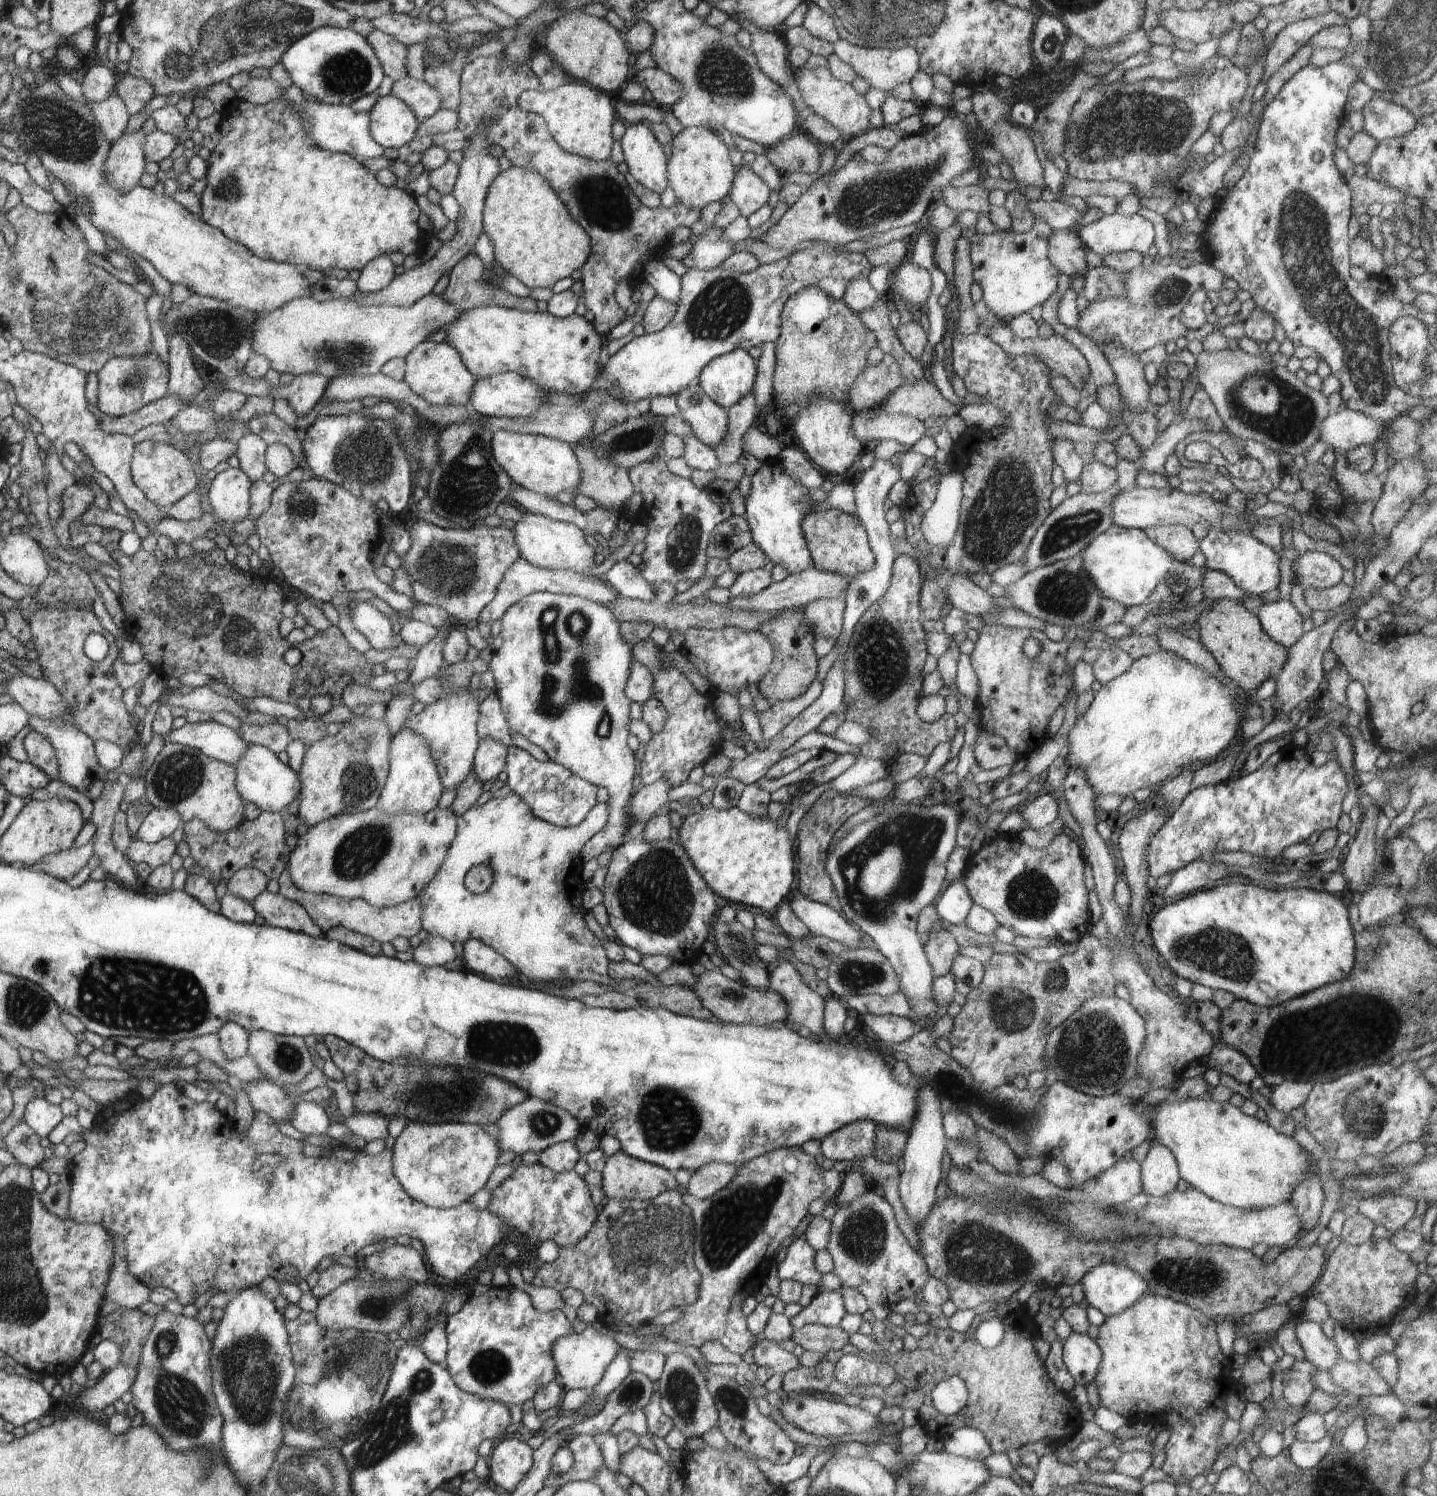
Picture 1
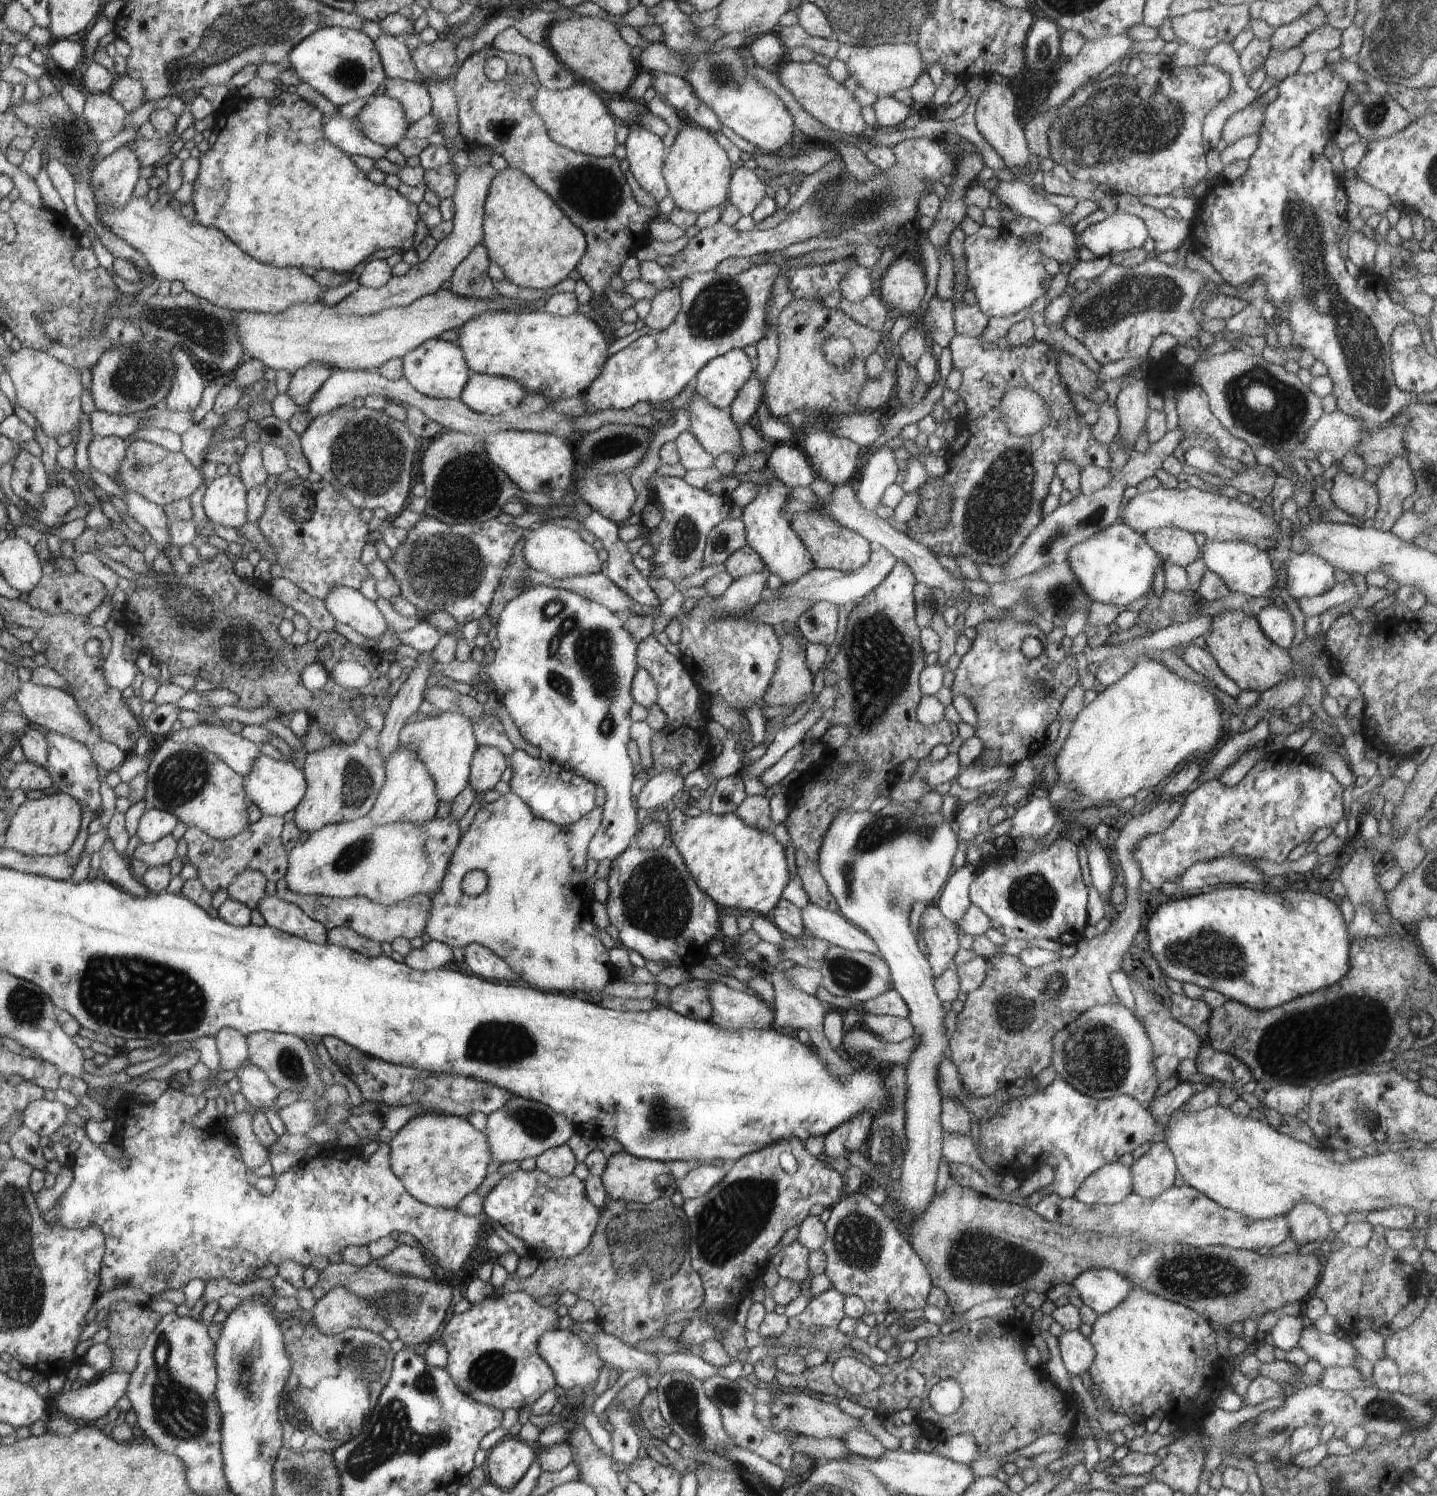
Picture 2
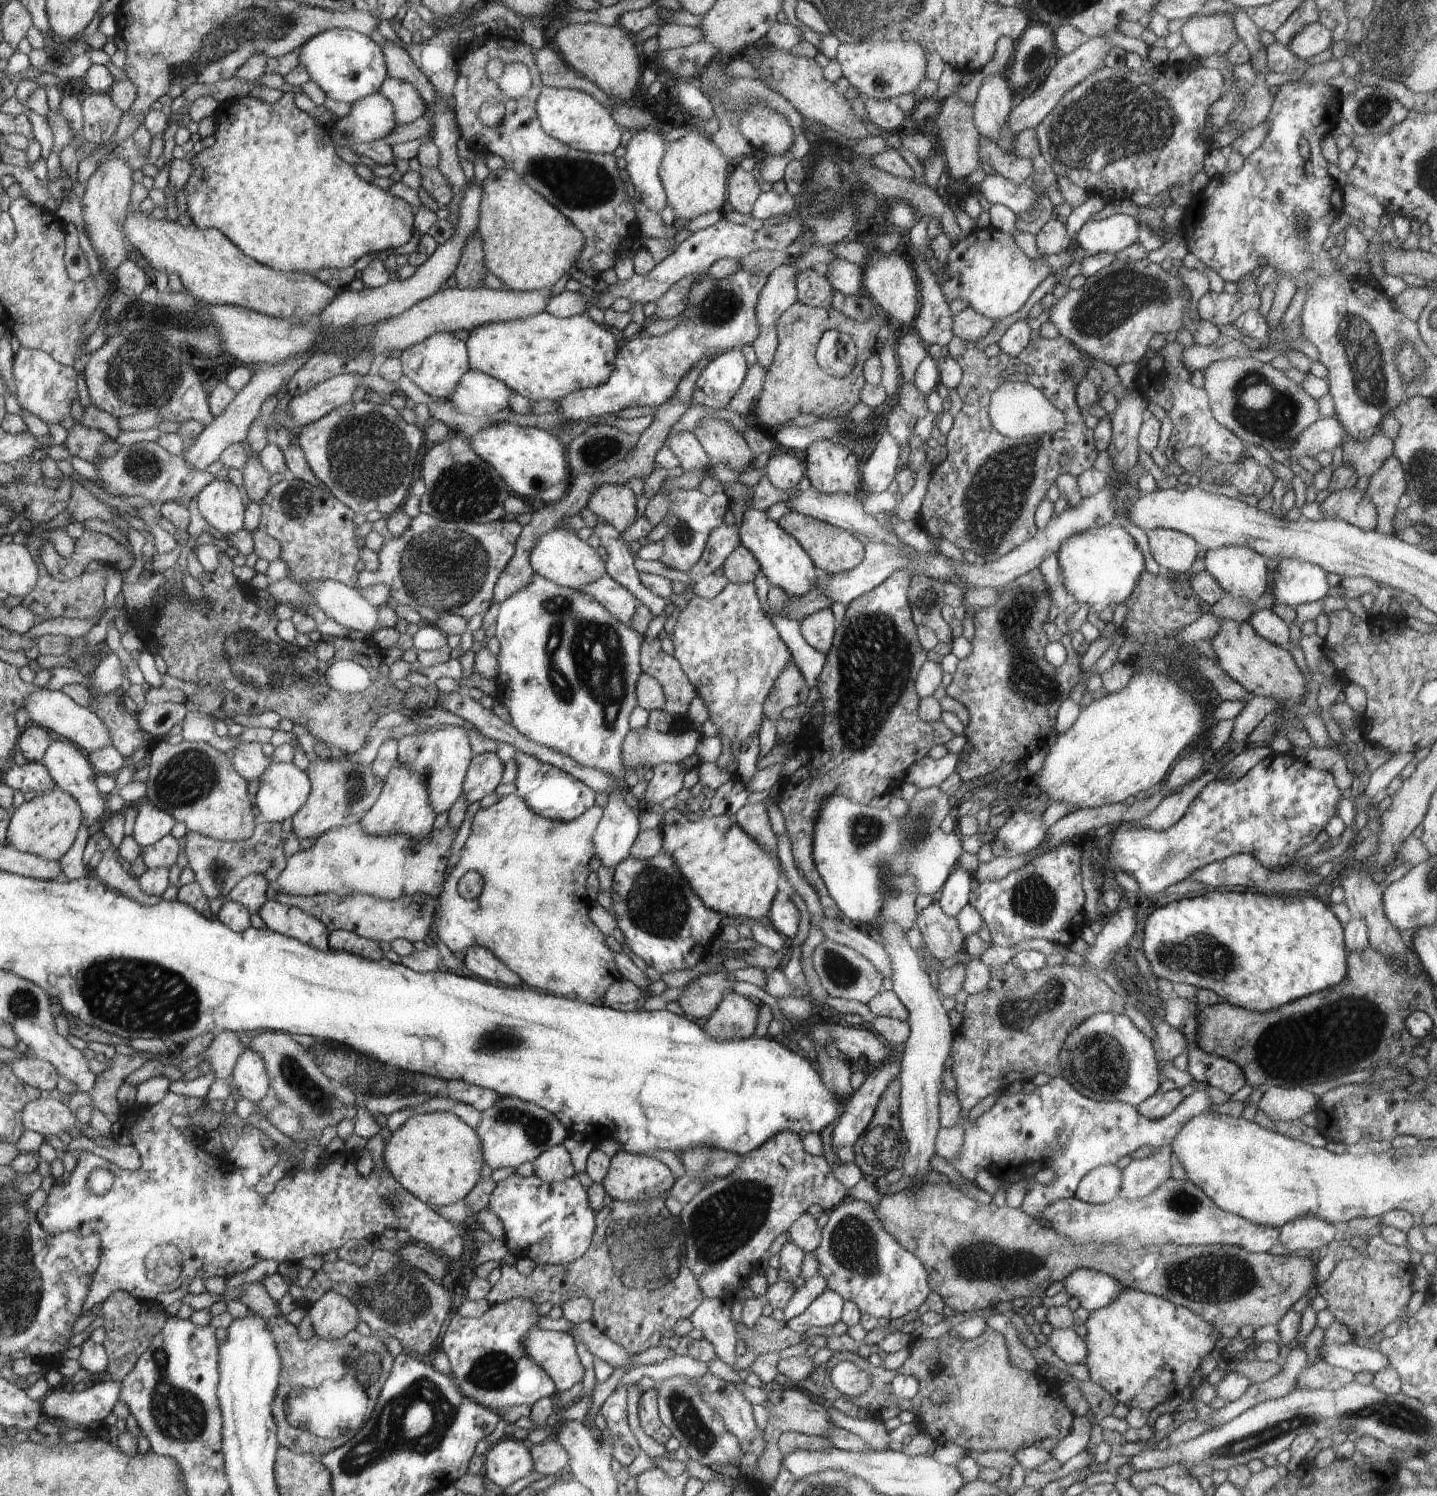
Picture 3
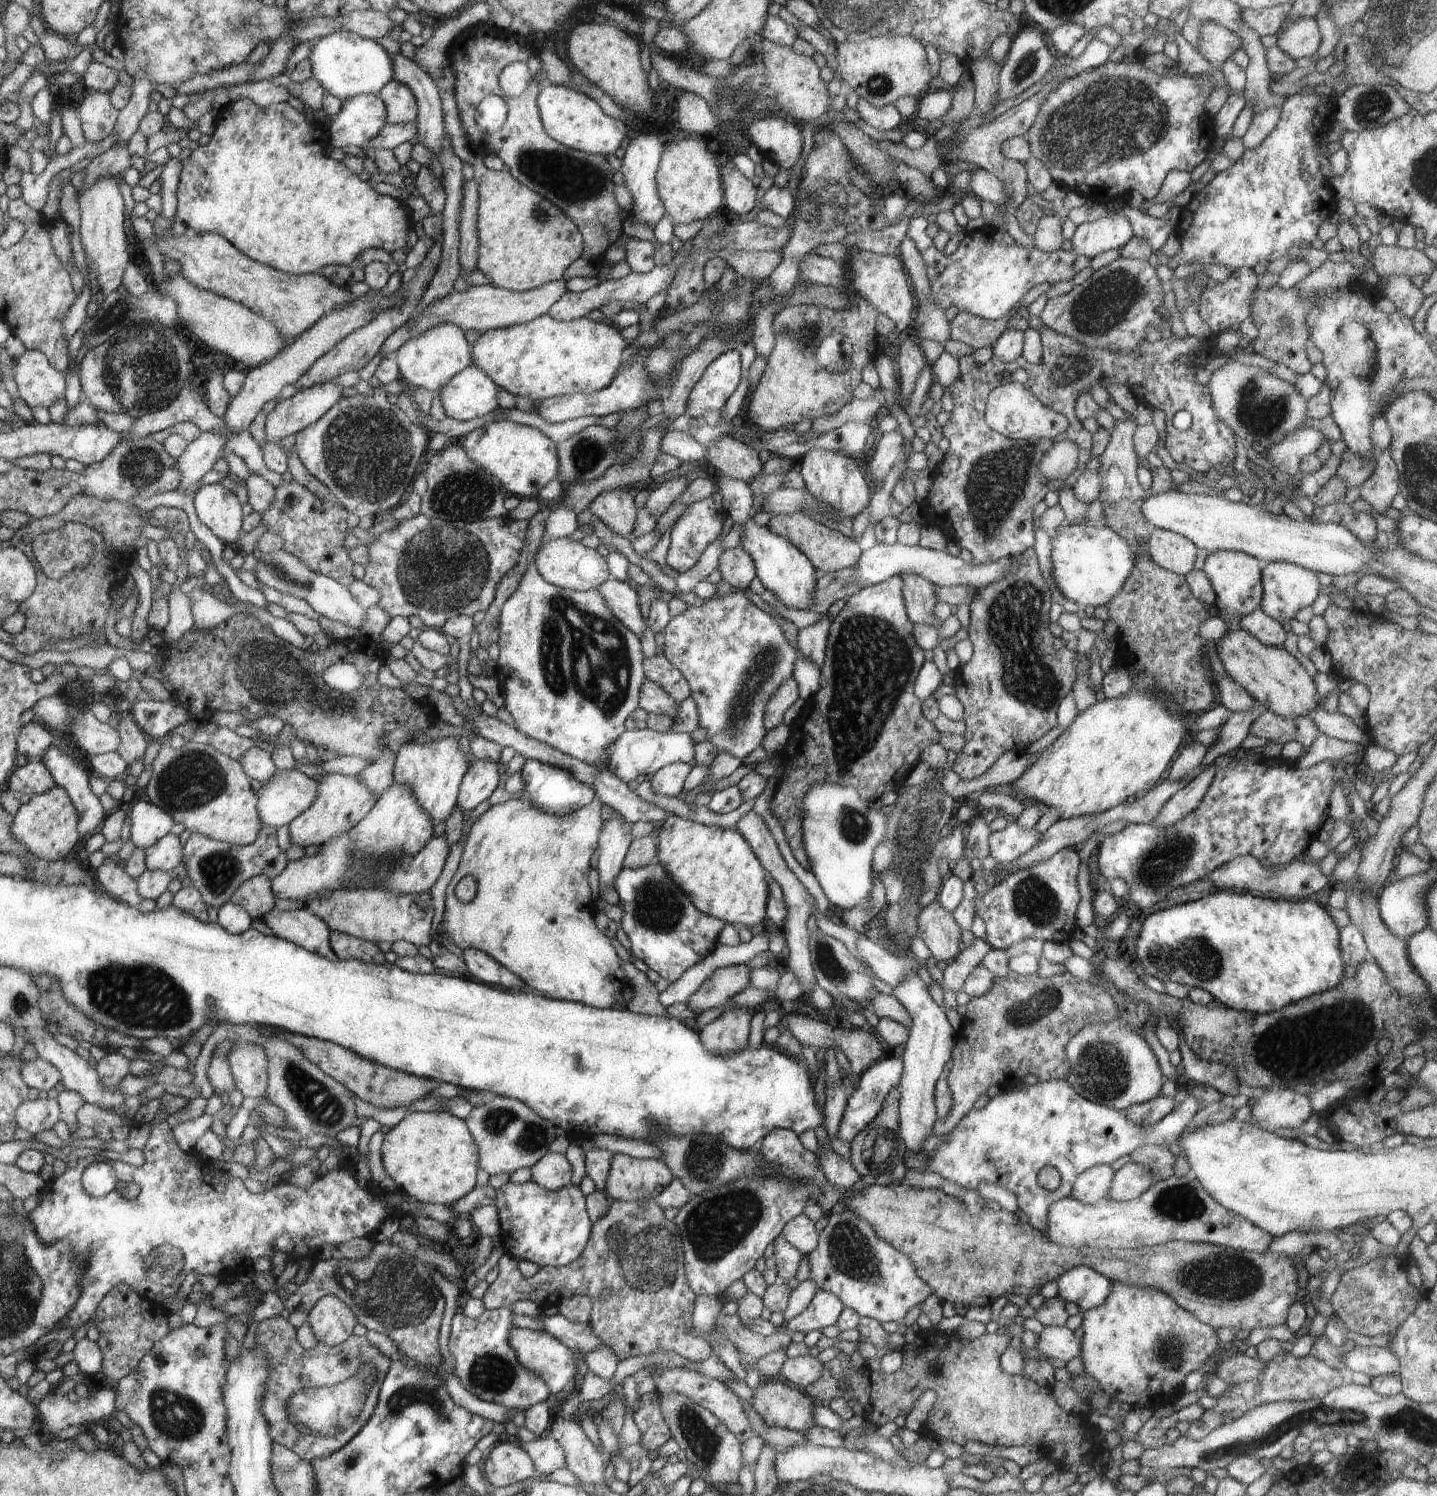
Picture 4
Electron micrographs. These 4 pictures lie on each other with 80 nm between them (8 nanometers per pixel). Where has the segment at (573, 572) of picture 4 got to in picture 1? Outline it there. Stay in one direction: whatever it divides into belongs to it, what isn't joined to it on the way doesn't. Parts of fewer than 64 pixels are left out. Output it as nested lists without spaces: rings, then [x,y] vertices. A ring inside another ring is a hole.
[[[525,513],[522,520],[516,521],[514,528],[521,558],[539,568],[551,570],[574,570],[587,573],[594,566],[594,548],[584,540],[582,528],[570,522],[550,519],[544,515]]]

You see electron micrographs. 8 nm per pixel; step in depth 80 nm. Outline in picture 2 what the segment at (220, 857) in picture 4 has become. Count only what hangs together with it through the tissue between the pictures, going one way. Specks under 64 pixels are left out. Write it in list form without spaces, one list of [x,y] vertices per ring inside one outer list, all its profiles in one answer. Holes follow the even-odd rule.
[[[263,815],[255,824],[246,826],[241,834],[227,840],[217,840],[196,826],[188,827],[183,837],[188,843],[188,862],[198,870],[197,878],[204,888],[214,895],[219,890],[228,890],[237,875],[246,870],[262,872],[267,881],[278,883],[289,866],[289,853],[280,837],[284,825],[284,816]]]

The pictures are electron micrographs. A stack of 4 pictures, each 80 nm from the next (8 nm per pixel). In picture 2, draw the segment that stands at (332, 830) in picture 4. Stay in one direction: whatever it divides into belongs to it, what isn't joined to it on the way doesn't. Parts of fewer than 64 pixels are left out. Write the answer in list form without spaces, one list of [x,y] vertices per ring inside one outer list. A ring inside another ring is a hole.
[[[368,726],[362,734],[360,734],[360,738],[356,740],[356,742],[340,742],[336,738],[333,739],[332,744],[328,746],[328,748],[322,748],[322,750],[316,750],[316,752],[307,752],[307,756],[305,759],[304,766],[302,767],[302,772],[305,774],[306,782],[308,785],[306,786],[306,795],[305,798],[302,798],[301,805],[296,806],[296,810],[294,810],[294,819],[293,823],[296,824],[298,829],[301,832],[308,832],[308,834],[312,834],[312,832],[316,832],[316,830],[320,830],[322,826],[327,826],[328,824],[336,824],[336,822],[351,822],[357,820],[358,818],[367,816],[370,813],[370,810],[377,803],[377,798],[380,796],[381,790],[385,786],[385,778],[386,778],[386,760],[382,760],[382,750],[380,750],[380,733],[376,734],[374,732],[375,728],[372,726]]]

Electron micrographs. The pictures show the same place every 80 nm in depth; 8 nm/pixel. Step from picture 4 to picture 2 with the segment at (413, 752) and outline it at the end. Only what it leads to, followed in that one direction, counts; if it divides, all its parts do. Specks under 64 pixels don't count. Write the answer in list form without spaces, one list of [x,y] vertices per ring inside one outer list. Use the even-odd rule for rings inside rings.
[[[440,710],[440,714],[434,717],[405,724],[399,735],[399,742],[408,750],[416,752],[418,760],[426,762],[430,776],[437,780],[439,802],[453,802],[469,785],[473,757],[480,746],[474,736],[474,722],[468,716],[452,710]]]

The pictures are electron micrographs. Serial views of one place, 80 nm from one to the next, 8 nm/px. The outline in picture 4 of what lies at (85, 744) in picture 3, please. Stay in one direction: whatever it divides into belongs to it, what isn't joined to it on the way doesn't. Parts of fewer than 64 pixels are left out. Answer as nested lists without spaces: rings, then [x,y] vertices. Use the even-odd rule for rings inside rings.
[[[53,695],[40,698],[37,706],[32,706],[35,721],[42,723],[56,735],[70,734],[78,741],[78,747],[84,750],[88,756],[97,756],[108,752],[117,752],[120,746],[120,734],[108,723],[104,724],[96,718],[93,712],[87,708],[83,710],[83,705],[68,704],[62,696]]]

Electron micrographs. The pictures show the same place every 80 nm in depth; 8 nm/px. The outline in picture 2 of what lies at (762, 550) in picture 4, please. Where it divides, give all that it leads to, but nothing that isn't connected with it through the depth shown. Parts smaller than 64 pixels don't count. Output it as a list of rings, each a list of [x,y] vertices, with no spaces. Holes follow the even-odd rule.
[[[767,467],[763,468],[767,483],[757,484],[756,498],[743,509],[742,522],[746,528],[747,546],[752,546],[761,555],[762,562],[772,574],[776,574],[782,582],[794,582],[810,572],[816,566],[801,536],[792,527],[792,514],[784,513],[784,506],[790,499],[794,488],[782,484]]]

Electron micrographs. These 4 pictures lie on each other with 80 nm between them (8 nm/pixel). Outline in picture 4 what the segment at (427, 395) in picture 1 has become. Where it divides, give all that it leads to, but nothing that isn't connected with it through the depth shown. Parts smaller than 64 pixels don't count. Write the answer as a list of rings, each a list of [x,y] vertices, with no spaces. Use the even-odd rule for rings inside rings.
[[[446,322],[440,326],[434,326],[426,330],[420,336],[410,338],[394,355],[393,358],[398,364],[401,380],[403,383],[410,383],[413,386],[426,388],[436,395],[450,384],[450,380],[470,367],[473,356],[470,356],[470,344],[464,338],[464,330]]]

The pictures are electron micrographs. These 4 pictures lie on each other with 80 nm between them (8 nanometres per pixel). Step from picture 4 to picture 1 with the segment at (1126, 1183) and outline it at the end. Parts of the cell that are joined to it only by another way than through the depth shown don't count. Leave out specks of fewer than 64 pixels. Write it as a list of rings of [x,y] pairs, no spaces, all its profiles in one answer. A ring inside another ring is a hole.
[[[1153,1142],[1142,1168],[1142,1191],[1157,1198],[1176,1190],[1181,1179],[1176,1158],[1170,1150]]]

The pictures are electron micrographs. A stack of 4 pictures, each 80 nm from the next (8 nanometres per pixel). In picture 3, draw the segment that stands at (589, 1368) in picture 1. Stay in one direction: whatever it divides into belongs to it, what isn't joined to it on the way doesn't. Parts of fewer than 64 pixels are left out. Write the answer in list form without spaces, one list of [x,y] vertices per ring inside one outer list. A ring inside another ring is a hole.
[[[534,1330],[525,1340],[525,1352],[538,1362],[556,1383],[559,1393],[582,1382],[585,1369],[578,1358],[577,1339],[567,1332]]]

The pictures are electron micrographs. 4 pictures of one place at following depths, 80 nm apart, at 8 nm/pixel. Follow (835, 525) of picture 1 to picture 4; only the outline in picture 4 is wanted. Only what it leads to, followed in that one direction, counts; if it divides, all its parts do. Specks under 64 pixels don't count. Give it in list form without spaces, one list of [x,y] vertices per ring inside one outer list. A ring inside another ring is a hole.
[[[801,512],[778,514],[771,518],[767,526],[774,534],[778,534],[778,536],[790,540],[794,546],[798,546],[800,551],[812,560],[812,564],[817,568],[819,574],[846,570],[846,568],[852,568],[852,566],[856,567],[861,558],[862,550],[852,538],[844,536],[838,530],[828,528],[828,526],[810,518],[807,514]]]

